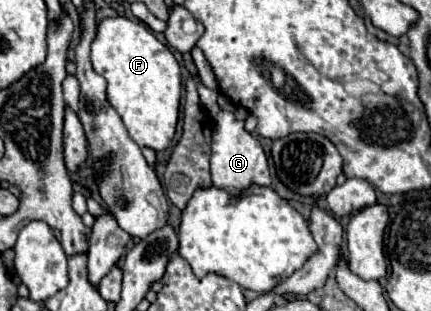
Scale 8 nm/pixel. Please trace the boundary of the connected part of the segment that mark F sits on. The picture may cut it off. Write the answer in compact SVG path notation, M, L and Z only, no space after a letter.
M125 16L103 18L97 24L97 34L91 42L91 64L93 70L107 80L107 100L121 116L131 140L135 140L141 148L149 146L153 150L165 150L175 134L181 98L181 70L169 48L159 42L153 32L141 22L129 20Z

